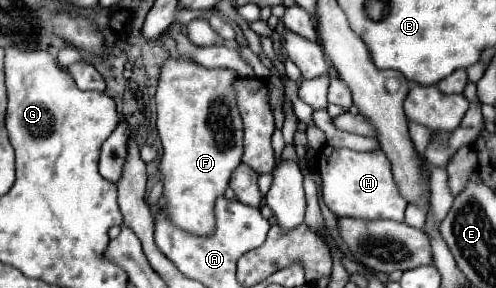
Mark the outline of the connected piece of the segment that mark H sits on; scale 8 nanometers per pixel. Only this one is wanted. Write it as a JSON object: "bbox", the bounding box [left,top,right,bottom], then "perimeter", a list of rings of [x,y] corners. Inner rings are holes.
{"bbox":[317,147,407,221],"perimeter":[[[323,147],[317,153],[317,167],[323,179],[323,201],[337,217],[355,217],[363,221],[403,221],[407,199],[399,193],[391,173],[391,163],[381,149],[353,151]]]}

